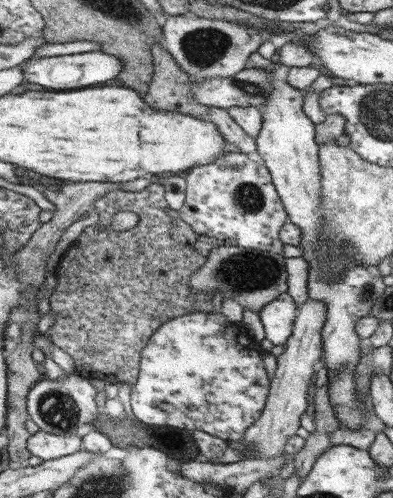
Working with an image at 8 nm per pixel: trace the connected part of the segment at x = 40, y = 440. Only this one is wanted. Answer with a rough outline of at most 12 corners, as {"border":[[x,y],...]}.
{"border":[[38,430],[29,454],[46,461],[82,450],[77,434]]}

